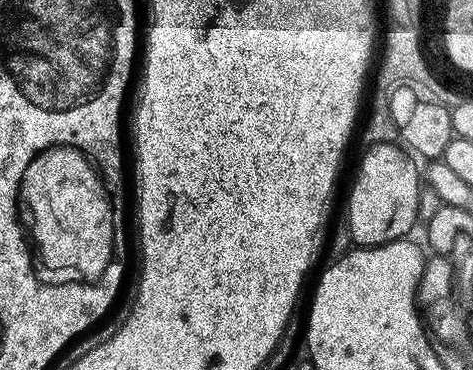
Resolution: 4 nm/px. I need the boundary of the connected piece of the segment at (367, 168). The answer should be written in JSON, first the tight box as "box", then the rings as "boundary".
{"box":[347,144,421,247],"boundary":[[[376,144],[366,150],[363,162],[355,173],[351,194],[347,197],[347,229],[351,232],[354,244],[359,247],[386,245],[389,241],[406,238],[407,233],[419,221],[418,199],[421,186],[421,169],[418,169],[401,150],[398,144]]]}

